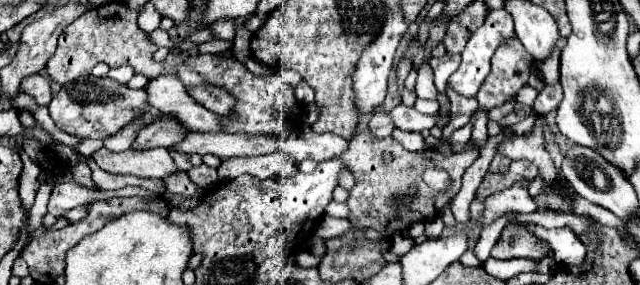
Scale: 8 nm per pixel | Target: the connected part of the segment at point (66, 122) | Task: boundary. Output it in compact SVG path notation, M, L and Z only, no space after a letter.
M92 77L92 83L88 79L80 79L80 85L76 85L76 81L68 83L68 91L58 91L52 97L48 111L54 123L68 135L106 139L110 135L116 135L122 127L136 121L138 115L146 111L146 107L146 89L128 89L124 83L118 83L110 77Z

